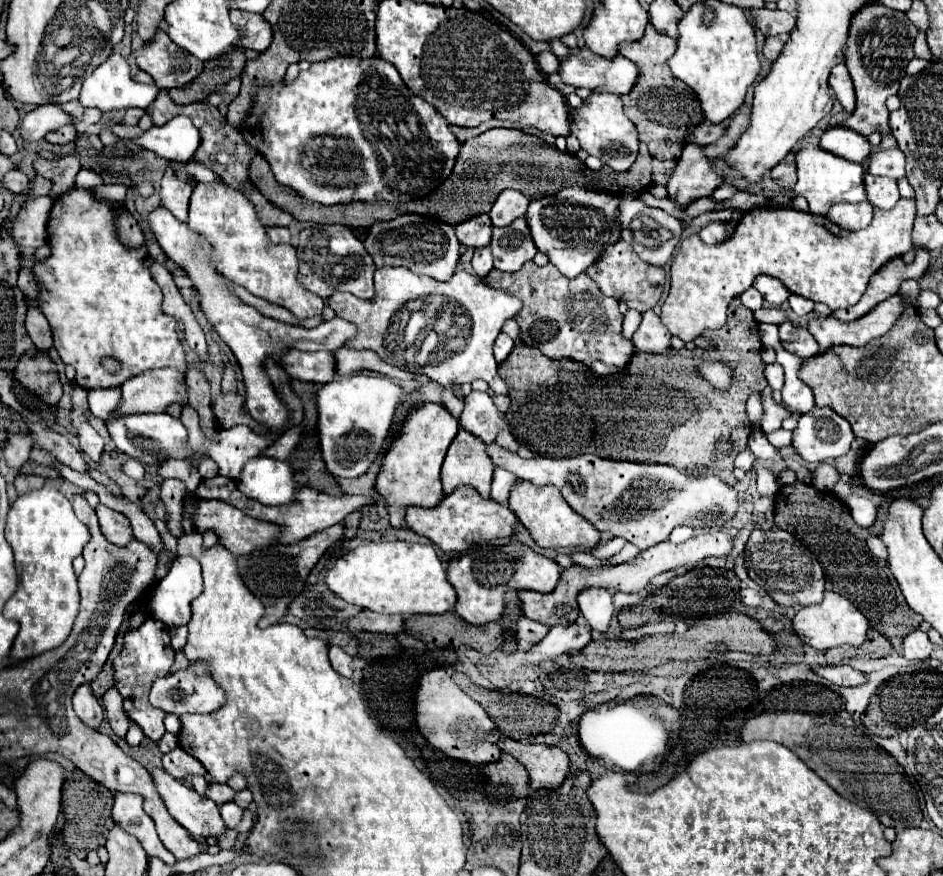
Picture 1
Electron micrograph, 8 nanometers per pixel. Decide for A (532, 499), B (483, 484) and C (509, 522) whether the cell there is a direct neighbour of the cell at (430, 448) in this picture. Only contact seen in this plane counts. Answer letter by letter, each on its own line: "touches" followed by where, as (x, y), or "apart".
A: apart
B: touches (443, 460)
C: touches (421, 506)

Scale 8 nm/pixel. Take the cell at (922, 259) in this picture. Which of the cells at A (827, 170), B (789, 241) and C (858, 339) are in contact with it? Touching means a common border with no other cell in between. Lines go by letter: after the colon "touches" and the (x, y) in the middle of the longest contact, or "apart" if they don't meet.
A: apart
B: touches (868, 285)
C: touches (861, 316)

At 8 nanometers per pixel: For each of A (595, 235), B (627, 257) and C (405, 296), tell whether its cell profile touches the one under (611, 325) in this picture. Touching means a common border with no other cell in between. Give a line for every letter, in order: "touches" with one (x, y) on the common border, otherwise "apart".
A: touches (564, 274)
B: touches (599, 288)
C: touches (507, 291)

